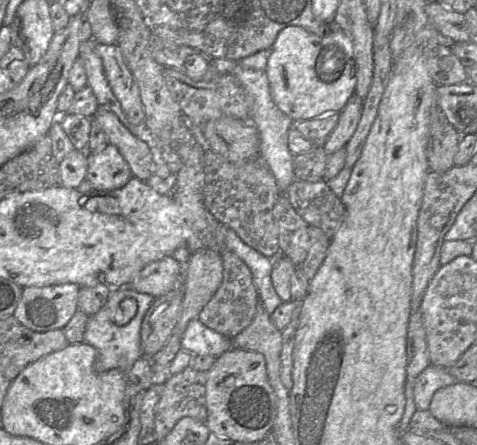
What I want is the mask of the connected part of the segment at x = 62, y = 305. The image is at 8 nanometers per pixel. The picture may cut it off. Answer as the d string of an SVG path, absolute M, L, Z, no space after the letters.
M72 283L25 287L13 316L36 332L62 329L78 310L79 289Z

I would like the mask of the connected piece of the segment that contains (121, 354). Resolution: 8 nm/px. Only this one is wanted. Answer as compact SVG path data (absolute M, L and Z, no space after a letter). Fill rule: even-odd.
M129 286L110 288L110 293L104 306L96 314L89 316L84 333L84 342L92 345L97 350L97 359L94 364L97 372L119 369L127 374L136 360L143 356L140 330L143 318L154 299L153 296L137 292ZM125 298L133 298L136 300L137 312L127 324L118 326L114 323L114 315L120 302Z

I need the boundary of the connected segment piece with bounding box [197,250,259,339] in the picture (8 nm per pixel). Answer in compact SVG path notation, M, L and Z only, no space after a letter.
M231 250L221 255L223 263L222 282L197 319L211 330L233 339L252 321L259 302L252 274L246 264Z

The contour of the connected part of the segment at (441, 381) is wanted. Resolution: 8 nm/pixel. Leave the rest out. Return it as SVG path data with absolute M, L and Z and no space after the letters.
M429 365L416 378L413 386L414 404L417 410L427 410L433 394L440 388L456 383L444 367Z

